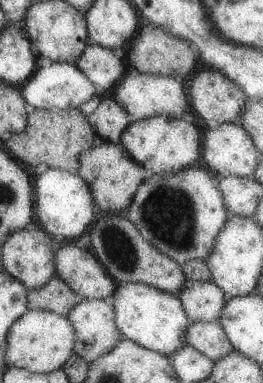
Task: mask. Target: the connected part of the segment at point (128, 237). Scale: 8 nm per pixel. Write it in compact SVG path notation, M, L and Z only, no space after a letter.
M100 214L89 231L92 250L94 250L96 258L118 284L142 282L149 287L154 286L158 290L164 290L164 292L170 292L174 295L180 293L180 290L186 286L187 276L181 265L172 260L170 256L162 254L158 248L154 248L124 215Z

